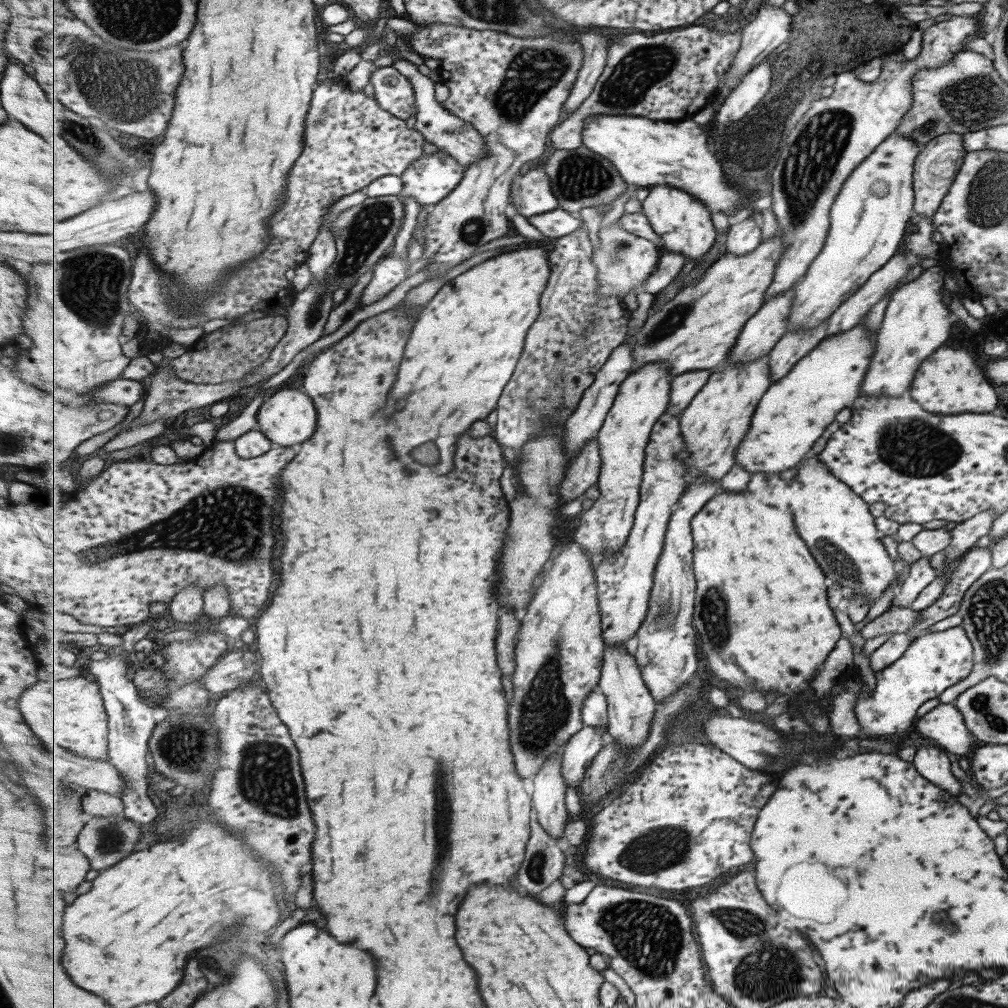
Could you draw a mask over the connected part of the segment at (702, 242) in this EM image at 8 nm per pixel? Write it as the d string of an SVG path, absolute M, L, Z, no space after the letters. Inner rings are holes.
M669 184L652 187L642 203L642 210L648 215L651 226L661 236L661 251L685 256L695 264L715 246L717 231L711 220L712 211L699 198L685 190L679 190Z

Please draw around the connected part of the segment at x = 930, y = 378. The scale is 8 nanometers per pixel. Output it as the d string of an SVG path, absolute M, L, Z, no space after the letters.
M943 348L935 350L931 358L925 358L915 372L907 398L915 400L925 412L931 414L963 414L963 412L987 413L992 412L1001 398L997 390L993 390L985 378L981 376L977 364L971 354L965 350Z

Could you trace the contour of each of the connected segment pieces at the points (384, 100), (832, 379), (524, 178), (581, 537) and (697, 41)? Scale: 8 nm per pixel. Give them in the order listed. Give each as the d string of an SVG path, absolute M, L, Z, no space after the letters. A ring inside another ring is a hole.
M393 64L375 69L369 77L374 89L374 97L381 108L398 116L401 120L418 114L415 87L406 74Z
M862 322L848 332L833 337L823 338L819 344L801 358L794 369L781 380L773 383L763 396L755 411L751 429L745 441L737 449L737 464L747 472L785 472L796 467L811 454L811 445L819 438L823 429L835 419L835 414L845 407L847 401L853 401L861 390L863 377L867 374L867 365L871 364L871 355L875 352L875 331L865 331Z
M541 167L515 177L511 185L511 202L515 210L527 220L560 207L551 179L546 169Z
M653 362L630 374L622 384L619 395L599 431L599 446L603 456L601 478L597 484L600 496L592 507L583 510L571 538L571 541L585 546L585 550L592 555L595 567L607 554L613 556L615 552L619 552L627 544L627 538L630 538L634 529L642 498L646 448L650 444L654 426L671 404L673 378L667 362Z
M688 25L661 32L631 33L616 40L608 48L608 63L595 90L585 102L551 132L553 147L575 150L583 146L585 122L591 116L637 116L655 120L673 121L691 118L697 110L709 105L721 88L721 81L741 50L743 29L735 33L723 32L705 25Z

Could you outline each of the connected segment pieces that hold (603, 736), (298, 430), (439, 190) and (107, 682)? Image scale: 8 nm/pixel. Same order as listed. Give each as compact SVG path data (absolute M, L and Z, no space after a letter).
M585 726L575 734L566 745L562 754L562 774L567 787L579 791L583 778L599 752L605 748L604 742L611 742L608 728L593 728Z
M281 389L274 396L267 398L257 416L261 431L274 444L295 446L307 442L317 430L317 408L310 396L299 390Z
M447 151L424 154L411 163L403 178L402 199L414 198L421 206L432 207L445 200L465 178L464 167Z
M151 620L143 622L137 628L131 629L125 634L125 642L123 642L123 653L114 658L106 658L97 661L84 661L84 668L89 668L88 676L92 677L99 683L100 690L104 702L106 703L107 714L110 715L110 737L109 737L109 760L121 772L125 781L127 781L127 788L123 792L123 803L125 804L124 815L131 820L140 824L150 824L154 826L159 810L155 806L155 802L147 795L147 786L150 786L152 780L149 776L152 775L150 769L149 758L149 740L153 735L155 727L167 716L163 708L159 706L152 706L150 703L145 702L137 692L137 685L134 679L127 678L127 658L129 653L135 653L137 644L140 640L145 639L153 628Z

